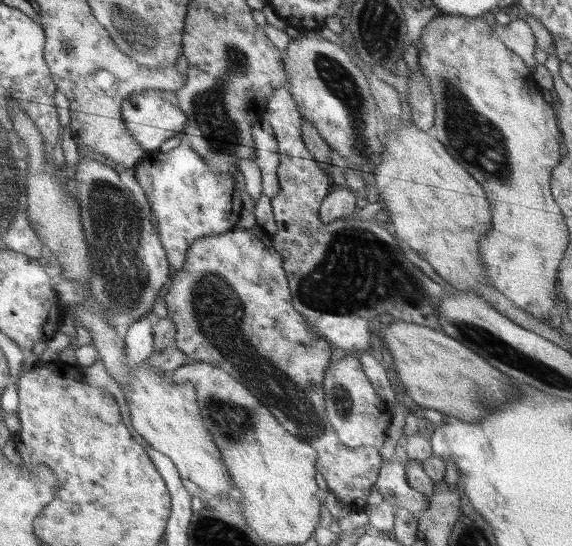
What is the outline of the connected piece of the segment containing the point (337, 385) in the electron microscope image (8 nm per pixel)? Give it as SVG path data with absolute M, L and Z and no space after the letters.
M352 354L331 362L325 370L322 388L328 421L339 440L349 448L374 446L381 449L391 424L391 408L383 402L363 373L361 361Z

